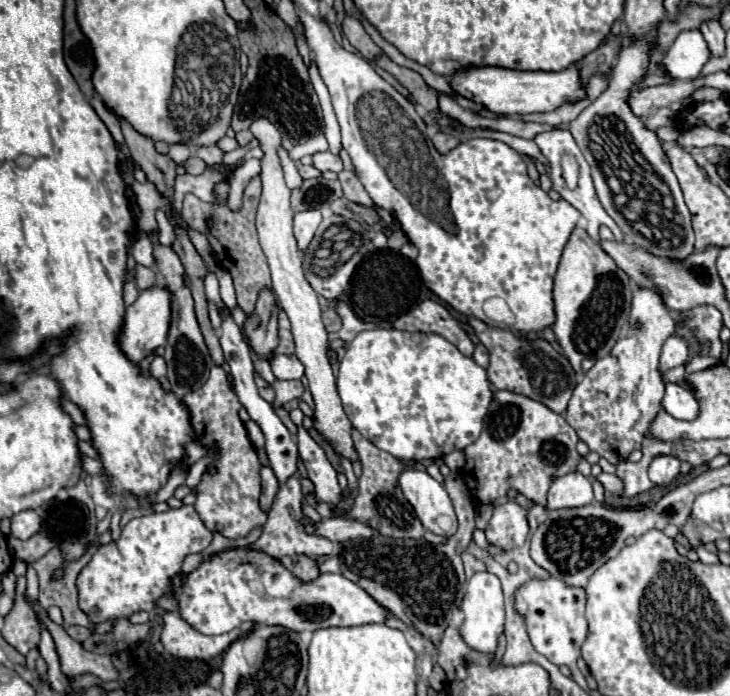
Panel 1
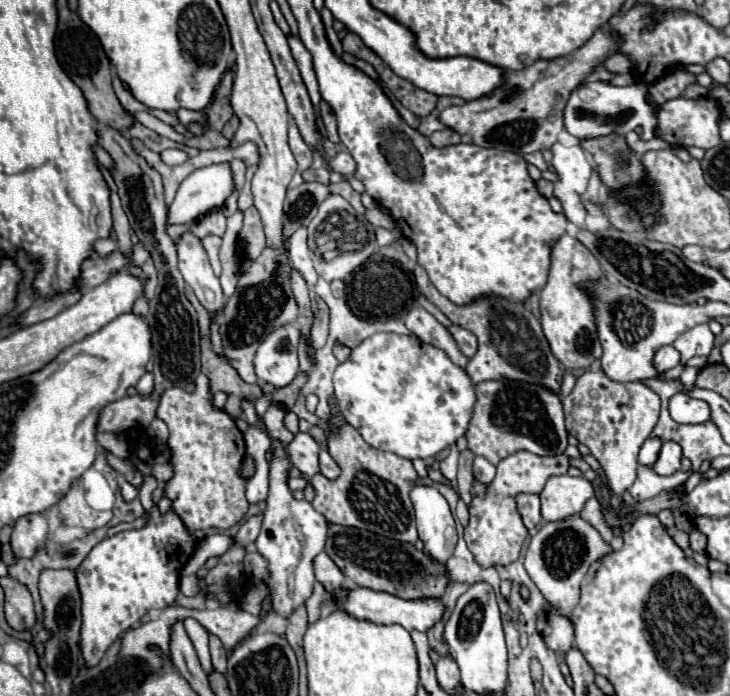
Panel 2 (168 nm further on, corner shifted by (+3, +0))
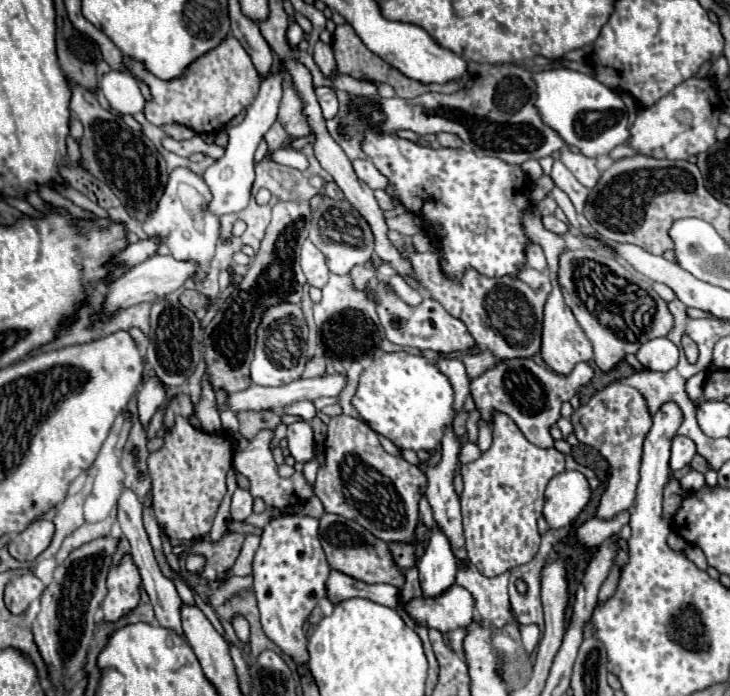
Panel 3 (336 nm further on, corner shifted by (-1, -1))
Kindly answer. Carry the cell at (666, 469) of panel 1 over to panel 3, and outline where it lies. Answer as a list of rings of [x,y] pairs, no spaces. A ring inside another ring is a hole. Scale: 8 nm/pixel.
[[[675,436],[671,446],[671,462],[669,462],[671,470],[685,468],[693,456],[695,456],[695,444],[685,436]]]

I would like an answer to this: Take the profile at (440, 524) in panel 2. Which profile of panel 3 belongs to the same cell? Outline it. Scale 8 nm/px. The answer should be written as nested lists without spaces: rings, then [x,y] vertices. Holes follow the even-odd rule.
[[[435,526],[429,532],[425,554],[419,562],[419,580],[425,598],[433,598],[455,584],[457,558],[453,554],[449,538]]]

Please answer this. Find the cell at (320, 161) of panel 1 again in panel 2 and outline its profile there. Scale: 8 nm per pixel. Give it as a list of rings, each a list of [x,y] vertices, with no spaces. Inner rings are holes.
[[[341,151],[341,153],[337,153],[335,157],[331,157],[331,159],[329,159],[329,163],[327,163],[327,167],[329,167],[331,171],[337,171],[337,173],[345,175],[345,177],[353,175],[353,173],[355,173],[355,169],[357,169],[357,165],[355,165],[353,157],[351,157],[347,151]]]

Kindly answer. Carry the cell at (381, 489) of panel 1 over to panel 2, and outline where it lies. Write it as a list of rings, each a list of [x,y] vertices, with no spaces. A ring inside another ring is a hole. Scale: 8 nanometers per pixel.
[[[335,397],[329,399],[329,407],[331,407],[331,419],[329,419],[331,435],[327,437],[329,455],[337,461],[341,473],[333,481],[321,473],[313,475],[313,489],[315,489],[313,507],[321,515],[325,515],[327,521],[331,523],[367,529],[377,535],[391,537],[403,543],[415,543],[417,529],[415,529],[415,513],[413,513],[413,503],[409,499],[409,489],[413,489],[413,485],[435,485],[435,483],[429,477],[419,477],[409,459],[373,449],[369,443],[365,443],[363,437],[341,415]]]

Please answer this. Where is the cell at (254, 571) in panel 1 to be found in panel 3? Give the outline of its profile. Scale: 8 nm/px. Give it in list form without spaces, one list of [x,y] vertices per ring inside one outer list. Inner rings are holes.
[[[453,584],[435,598],[419,596],[401,604],[399,608],[403,608],[419,626],[451,632],[455,628],[465,628],[471,622],[475,602],[465,588]]]

